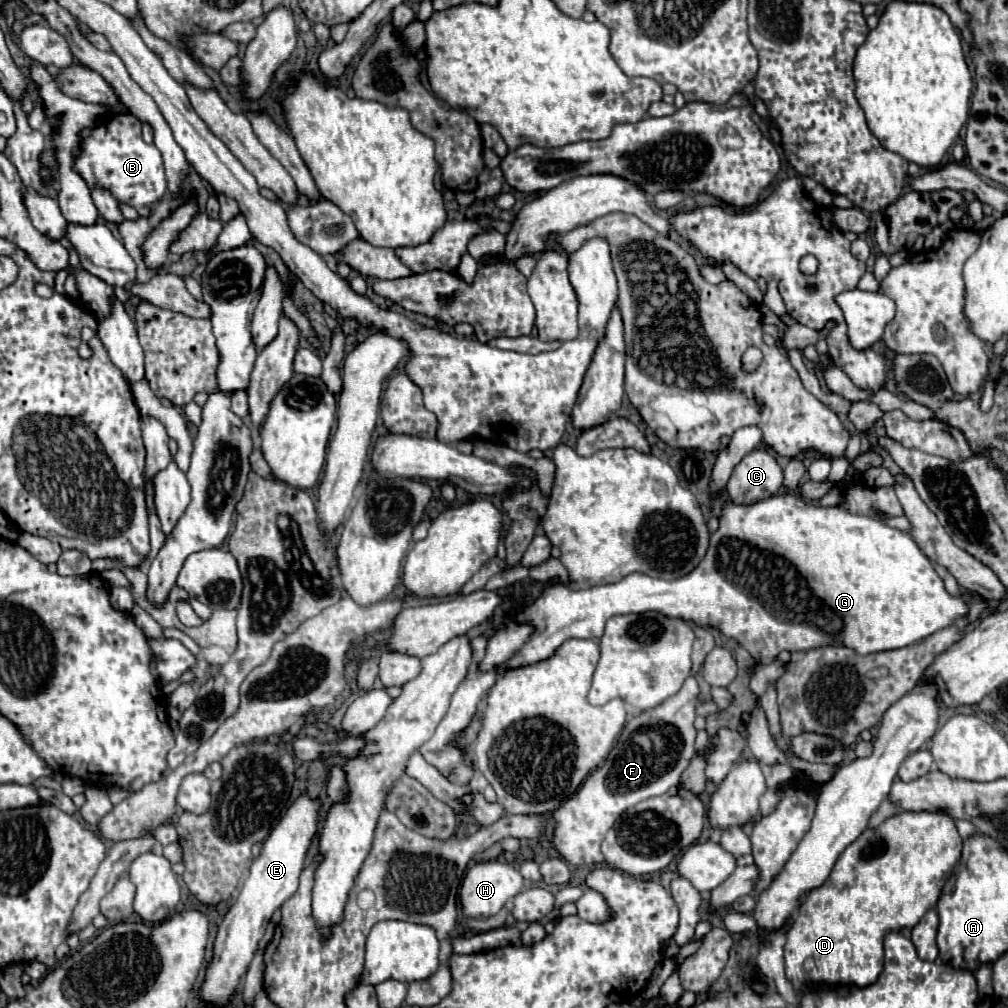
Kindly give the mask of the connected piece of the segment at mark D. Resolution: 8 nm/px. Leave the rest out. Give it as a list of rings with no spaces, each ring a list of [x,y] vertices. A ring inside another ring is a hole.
[[[902,811],[876,829],[864,829],[862,835],[842,851],[828,879],[820,887],[808,891],[798,907],[798,915],[792,919],[792,927],[786,933],[784,959],[786,977],[792,981],[794,989],[802,993],[804,983],[872,985],[884,963],[884,935],[914,927],[928,909],[936,907],[960,853],[962,837],[956,829],[956,819],[946,811]]]

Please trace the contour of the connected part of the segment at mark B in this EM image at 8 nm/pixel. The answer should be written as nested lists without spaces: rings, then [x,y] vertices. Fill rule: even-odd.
[[[126,113],[114,115],[98,127],[82,131],[82,153],[76,159],[74,169],[86,179],[90,189],[110,189],[118,201],[132,205],[140,215],[150,215],[150,207],[166,193],[166,175],[160,151],[154,145],[144,143],[140,127],[142,123]]]

